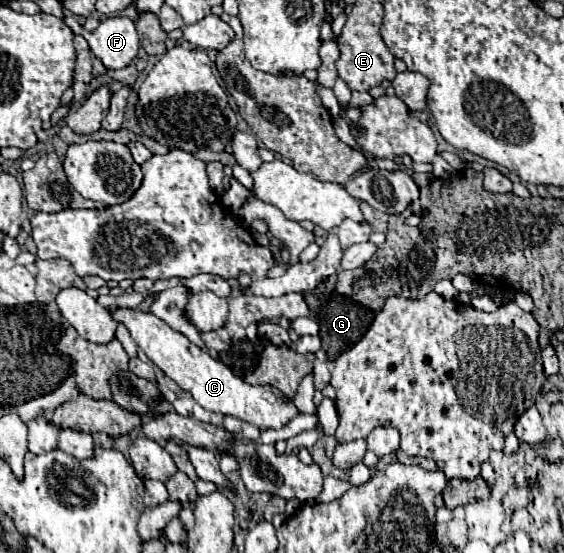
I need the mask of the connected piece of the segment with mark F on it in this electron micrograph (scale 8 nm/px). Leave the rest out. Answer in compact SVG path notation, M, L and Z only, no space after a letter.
M109 16L99 24L97 30L83 30L81 36L87 40L91 52L109 70L129 66L139 50L135 20L127 16Z

